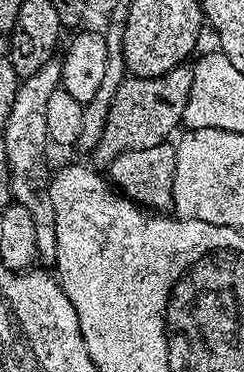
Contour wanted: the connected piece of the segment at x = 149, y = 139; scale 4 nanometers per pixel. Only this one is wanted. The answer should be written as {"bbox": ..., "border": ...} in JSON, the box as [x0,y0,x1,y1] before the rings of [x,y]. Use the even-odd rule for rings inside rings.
{"bbox":[93,64,193,168],"border":[[[187,64],[152,78],[127,76],[117,88],[111,107],[108,108],[104,131],[93,151],[94,165],[107,168],[113,159],[121,156],[121,152],[164,145],[170,139],[167,137],[181,126],[193,80],[193,69]]]}

